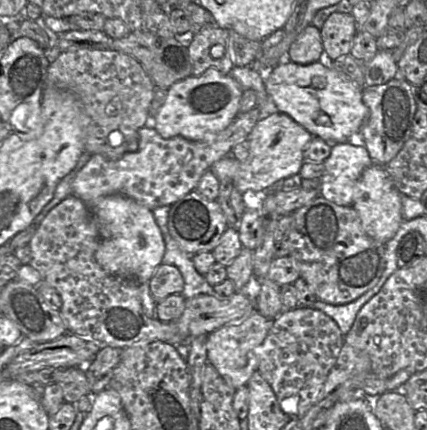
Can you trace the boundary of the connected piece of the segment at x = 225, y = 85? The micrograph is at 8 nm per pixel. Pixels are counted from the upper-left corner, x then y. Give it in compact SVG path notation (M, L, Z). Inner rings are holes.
M208 68L199 76L190 75L174 83L169 89L164 103L154 117L154 128L164 139L181 136L189 140L199 141L206 136L215 136L227 128L239 114L239 105L243 88L230 75L223 75L215 68Z

